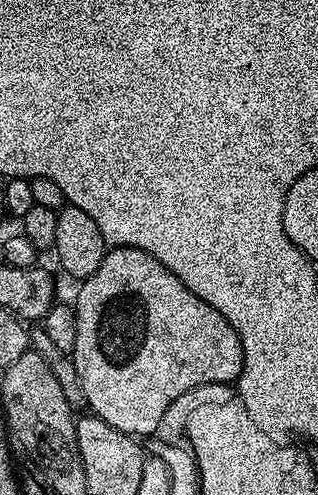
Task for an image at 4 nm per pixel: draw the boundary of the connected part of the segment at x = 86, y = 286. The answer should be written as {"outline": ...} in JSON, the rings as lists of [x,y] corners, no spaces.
{"outline":[[[111,247],[100,262],[96,274],[92,274],[88,279],[81,281],[79,288],[82,289],[79,290],[78,300],[76,299],[74,304],[76,346],[72,353],[72,359],[76,374],[79,375],[79,382],[82,384],[86,395],[85,403],[88,407],[90,406],[89,411],[93,415],[99,416],[104,422],[108,422],[108,426],[135,438],[153,437],[168,410],[168,406],[172,406],[172,402],[176,402],[176,398],[180,398],[188,390],[199,388],[205,384],[230,384],[237,381],[238,375],[241,374],[242,347],[236,330],[232,330],[232,326],[226,321],[224,314],[220,314],[220,310],[208,306],[208,302],[204,302],[196,294],[192,294],[192,290],[188,290],[188,286],[184,286],[184,282],[180,282],[180,278],[176,278],[176,274],[172,274],[172,270],[168,270],[160,261],[152,258],[152,254],[148,254],[139,248]]]}

